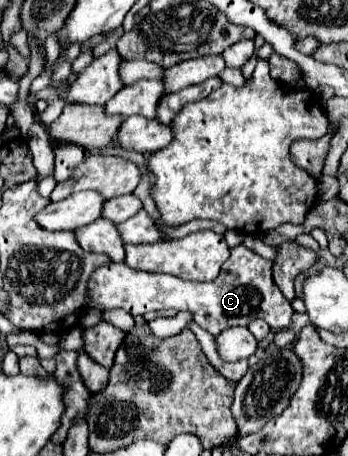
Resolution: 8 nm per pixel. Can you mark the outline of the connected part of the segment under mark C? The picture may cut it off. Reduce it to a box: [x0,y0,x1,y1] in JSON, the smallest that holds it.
[88,245,292,335]

